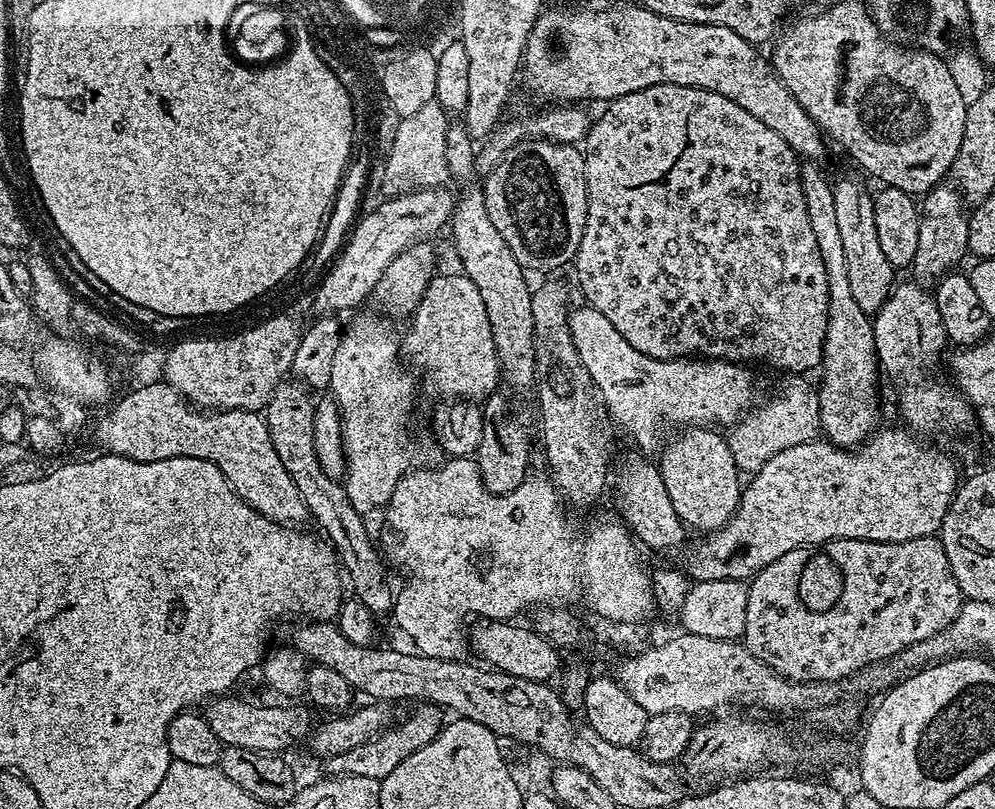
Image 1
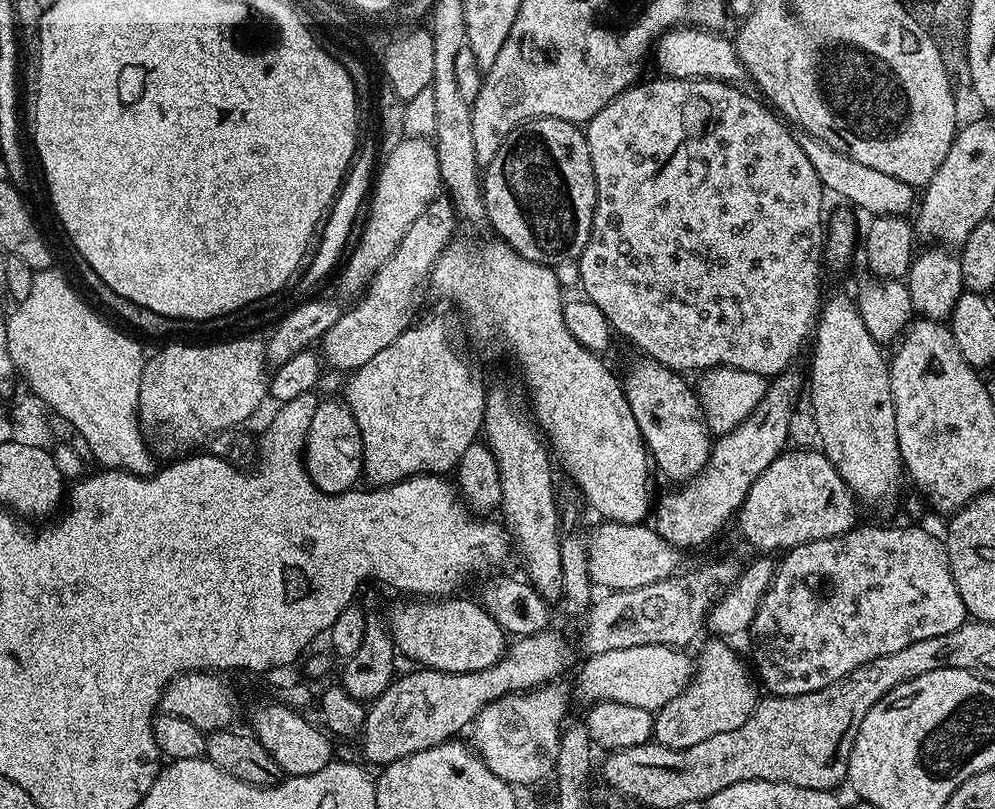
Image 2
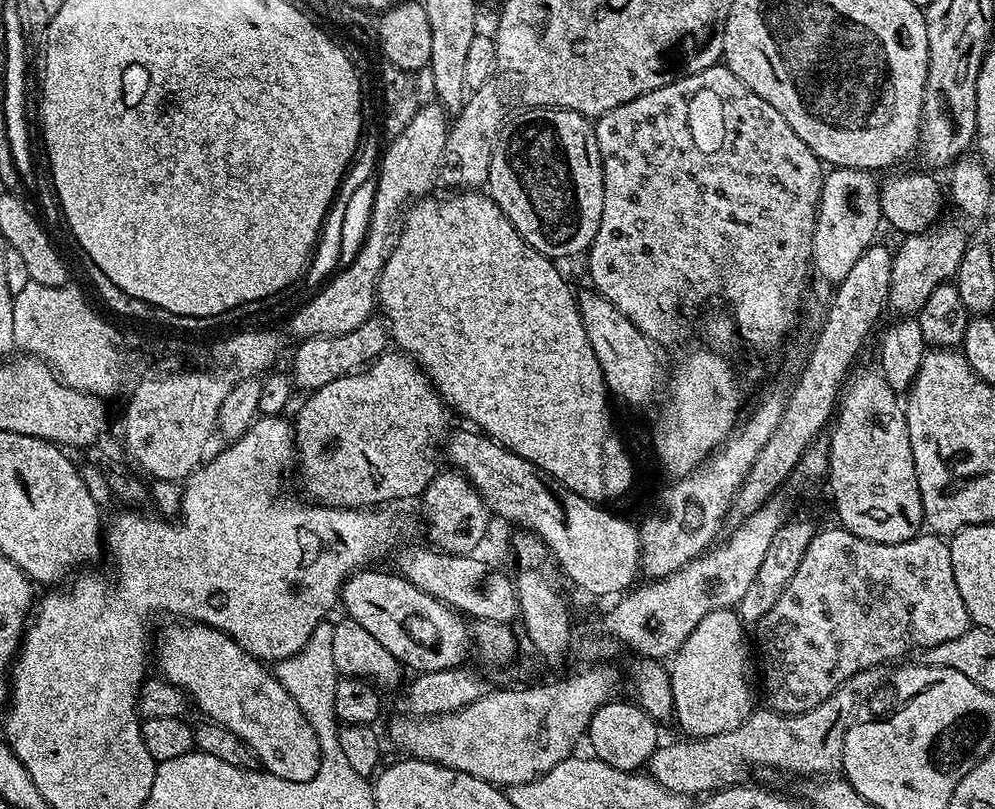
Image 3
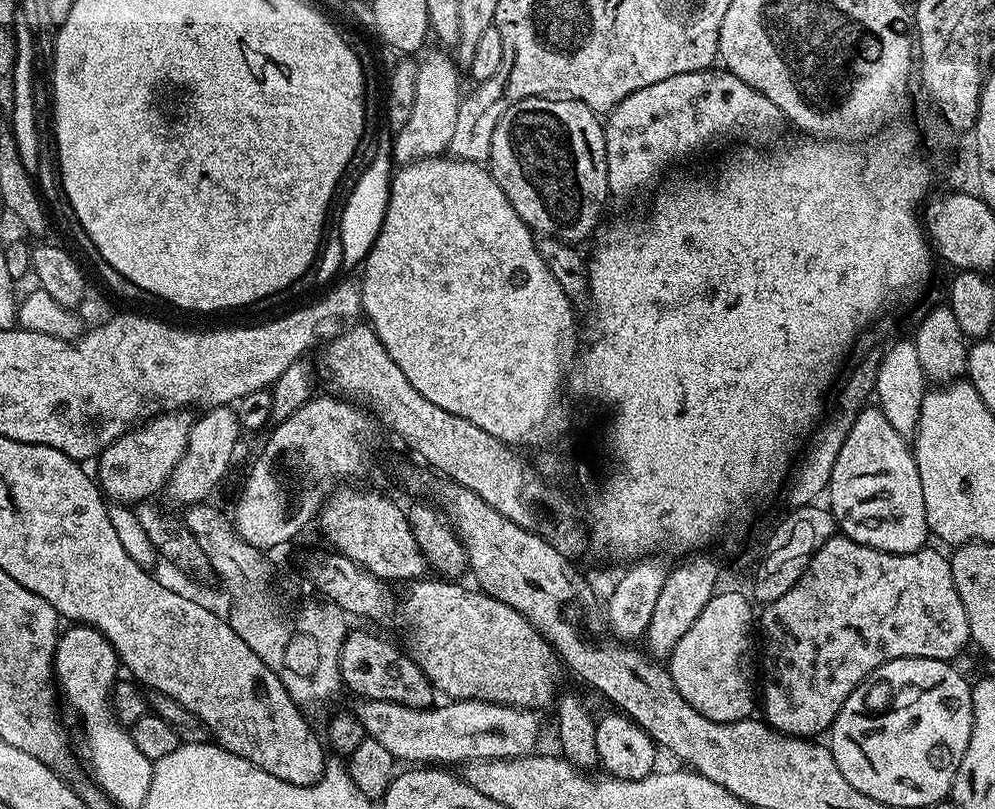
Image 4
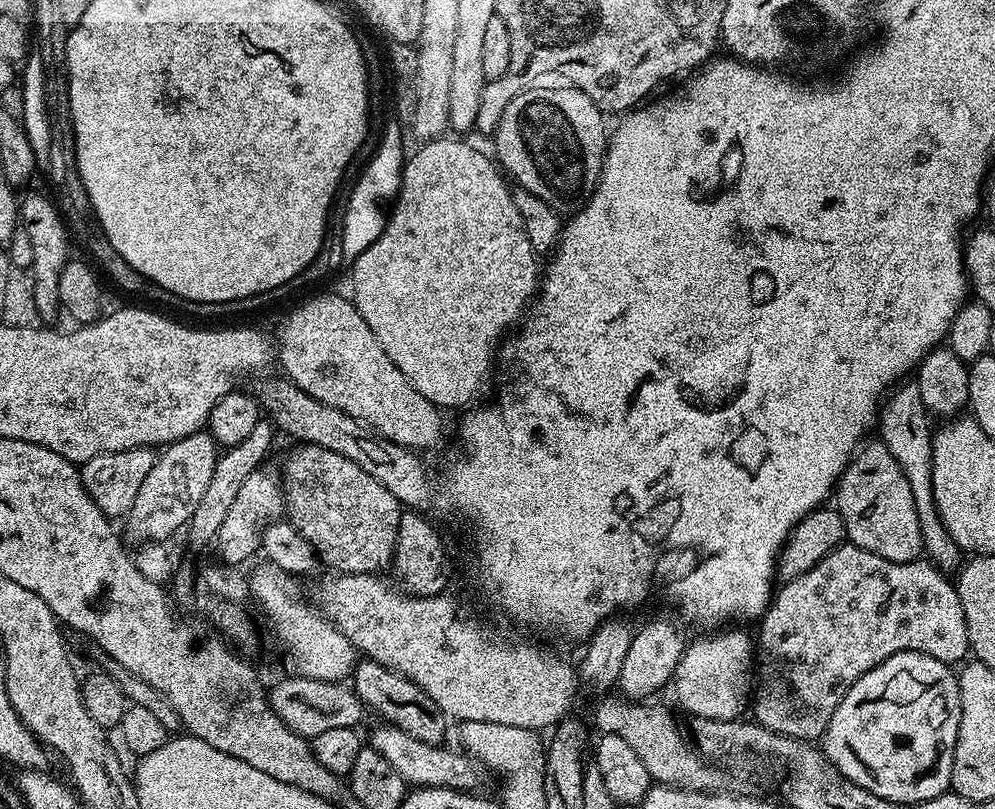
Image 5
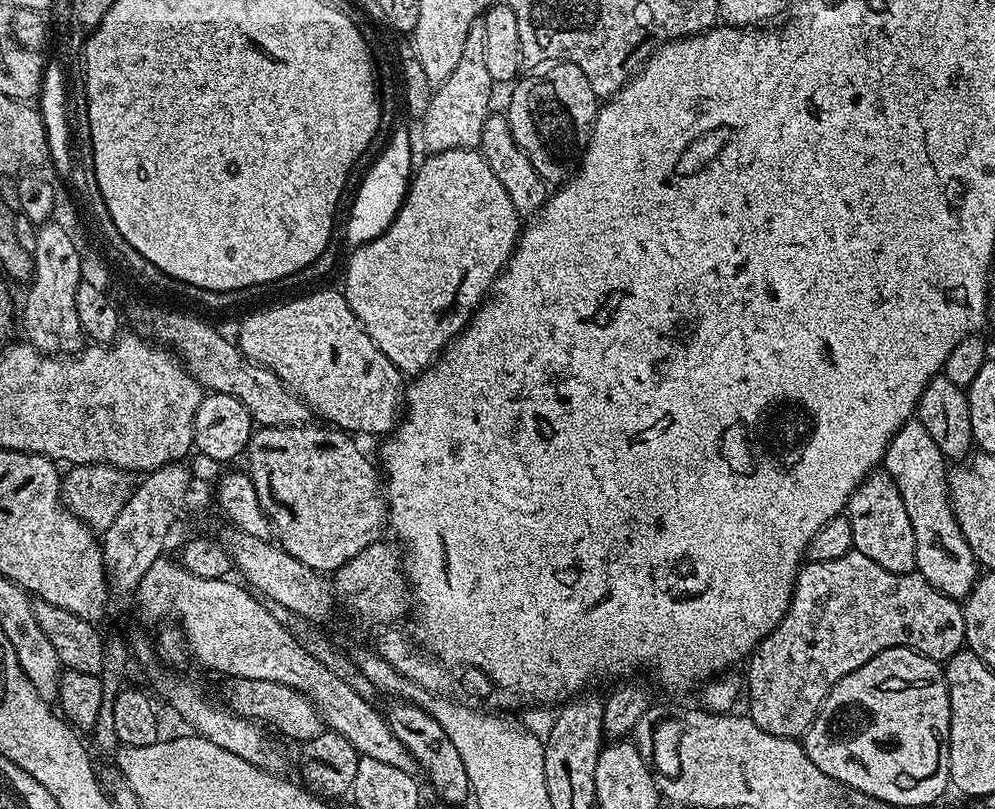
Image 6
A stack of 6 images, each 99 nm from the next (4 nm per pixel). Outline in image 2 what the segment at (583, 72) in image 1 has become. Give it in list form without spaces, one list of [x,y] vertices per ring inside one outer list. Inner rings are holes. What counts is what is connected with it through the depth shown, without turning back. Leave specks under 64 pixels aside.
[[[695,26],[669,28],[654,45],[654,60],[661,77],[673,80],[721,80],[723,84],[739,85],[746,73],[736,53],[736,45],[716,30]],[[801,135],[799,141],[806,158],[810,158],[810,166],[814,166],[814,174],[818,174],[818,178],[831,195],[833,192],[836,196],[842,196],[849,200],[846,201],[849,205],[857,204],[862,211],[869,212],[869,217],[872,218],[904,216],[908,211],[909,213],[913,211],[918,200],[918,192],[913,185],[898,182],[898,178],[890,178],[890,174],[881,174],[879,170],[870,170],[870,166],[862,166],[862,162],[854,162],[854,158],[835,152],[830,146],[826,146],[821,140],[816,140],[812,136]]]

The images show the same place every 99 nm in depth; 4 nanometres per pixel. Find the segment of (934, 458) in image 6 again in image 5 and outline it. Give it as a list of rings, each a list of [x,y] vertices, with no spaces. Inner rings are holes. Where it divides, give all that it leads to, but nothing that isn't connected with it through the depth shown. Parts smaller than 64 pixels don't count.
[[[904,382],[883,401],[878,413],[878,432],[880,428],[879,439],[886,446],[886,450],[890,450],[890,454],[894,456],[894,462],[898,462],[898,466],[902,468],[902,474],[906,476],[906,482],[910,484],[910,491],[914,496],[914,510],[918,512],[918,522],[922,530],[927,559],[937,568],[949,570],[948,568],[954,567],[955,569],[961,563],[962,553],[960,547],[954,542],[954,538],[950,538],[950,534],[944,528],[944,523],[940,521],[934,502],[932,493],[934,428],[933,425],[928,425],[928,420],[930,421],[930,413],[926,406],[922,406],[922,394],[918,394],[918,386],[915,382]]]

